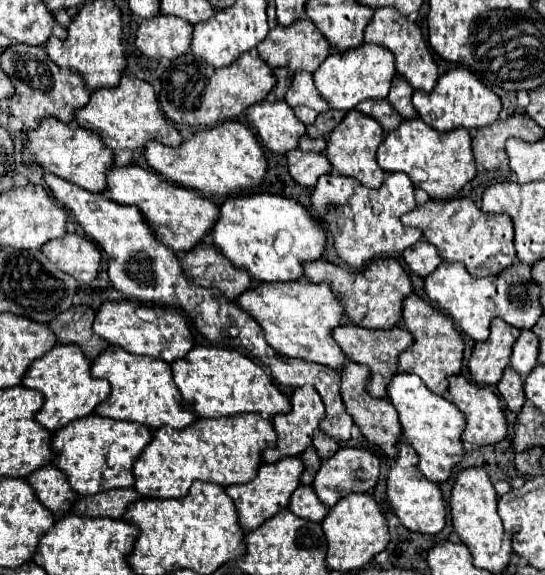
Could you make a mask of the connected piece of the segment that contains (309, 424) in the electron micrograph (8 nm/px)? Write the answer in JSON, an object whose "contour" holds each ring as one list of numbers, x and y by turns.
{"contour":[[299,386,291,396,291,410,271,418,277,432,275,448,263,450,263,462,277,462,285,456,299,456,311,446,311,436,325,416,321,396,313,386]]}

